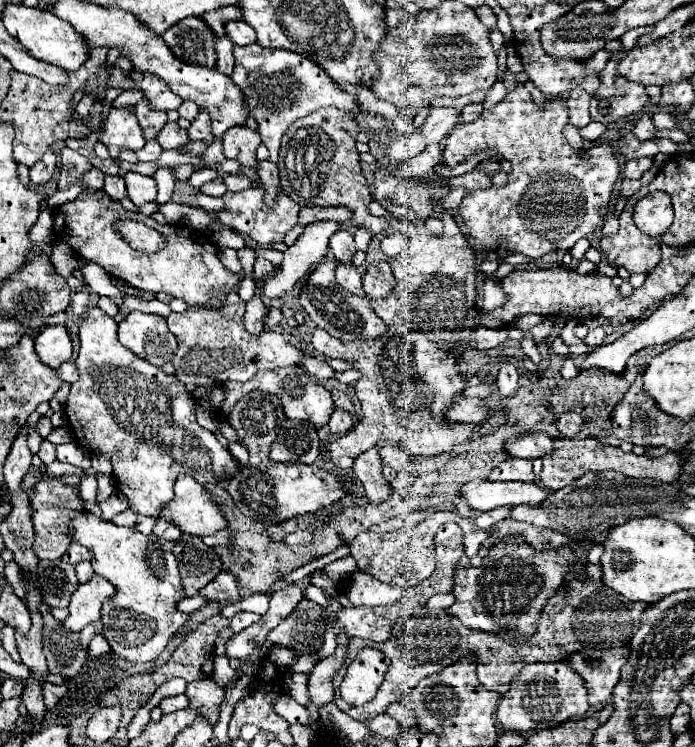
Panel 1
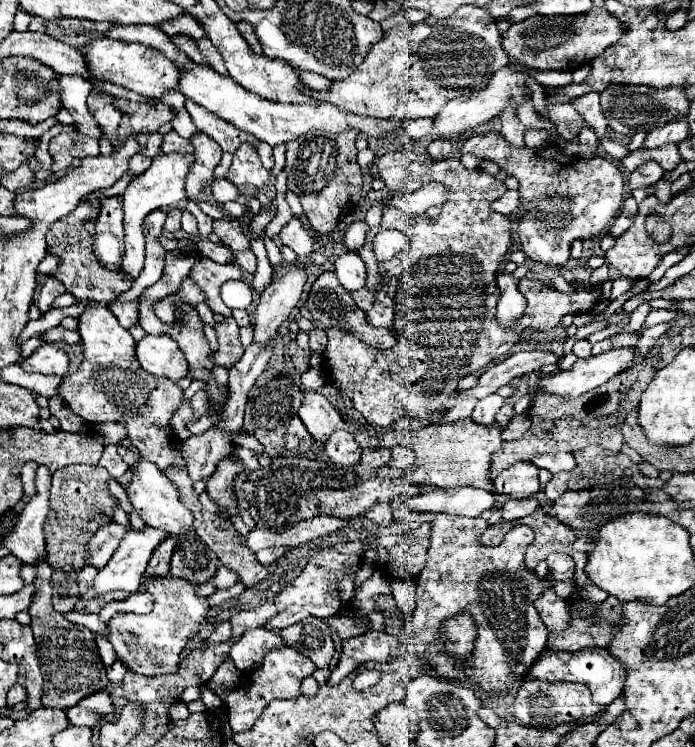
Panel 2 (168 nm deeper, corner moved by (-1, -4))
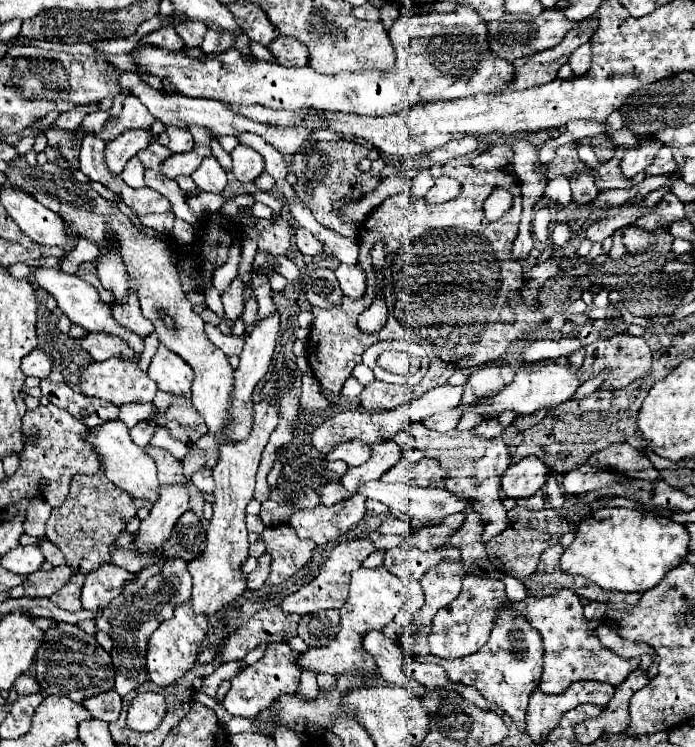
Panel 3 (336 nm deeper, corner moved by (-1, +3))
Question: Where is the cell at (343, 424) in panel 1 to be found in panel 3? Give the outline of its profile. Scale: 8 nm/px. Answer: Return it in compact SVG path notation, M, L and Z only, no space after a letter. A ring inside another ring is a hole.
M351 440L351 444L341 444L335 448L327 460L343 460L349 466L361 466L371 456L371 450L367 444L361 444L361 440Z

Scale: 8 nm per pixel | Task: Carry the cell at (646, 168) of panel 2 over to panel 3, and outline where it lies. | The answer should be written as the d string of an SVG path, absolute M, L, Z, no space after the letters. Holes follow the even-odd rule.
M661 148L651 164L651 168L645 170L649 176L655 176L655 174L673 174L677 172L677 162L671 154L671 148Z

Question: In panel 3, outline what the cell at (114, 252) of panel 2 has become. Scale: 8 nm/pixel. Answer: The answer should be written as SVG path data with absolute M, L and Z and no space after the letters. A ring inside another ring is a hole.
M115 248L109 254L101 254L97 262L101 284L113 292L113 304L123 304L127 300L127 272L123 272L123 264L119 264L119 256Z

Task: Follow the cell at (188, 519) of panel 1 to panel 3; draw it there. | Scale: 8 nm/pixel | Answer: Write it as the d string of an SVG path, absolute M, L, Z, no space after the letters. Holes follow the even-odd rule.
M107 420L99 426L99 430L87 428L85 440L87 440L87 444L93 446L97 458L99 458L101 470L113 484L119 484L119 488L125 488L125 492L131 492L131 496L135 496L135 498L147 498L151 502L155 502L159 498L155 462L131 440L129 428L121 420Z

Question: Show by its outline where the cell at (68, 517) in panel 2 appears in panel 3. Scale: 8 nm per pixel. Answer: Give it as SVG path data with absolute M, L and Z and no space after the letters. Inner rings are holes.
M103 472L95 476L75 476L71 480L71 492L63 506L53 508L51 518L47 522L47 540L57 544L57 548L67 558L67 564L81 574L89 574L95 568L111 562L111 550L115 540L129 520L137 516L137 506L133 504L133 496L123 488L111 484Z

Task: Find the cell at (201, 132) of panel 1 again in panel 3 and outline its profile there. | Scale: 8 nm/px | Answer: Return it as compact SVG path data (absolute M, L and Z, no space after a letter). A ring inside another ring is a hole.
M213 156L209 160L203 160L203 166L199 166L191 178L203 192L223 192L227 186L227 174Z

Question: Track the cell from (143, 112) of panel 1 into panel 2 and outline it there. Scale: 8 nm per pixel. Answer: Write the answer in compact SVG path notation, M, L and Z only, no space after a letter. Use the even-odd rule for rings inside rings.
M137 133L137 141L141 145L141 153L147 157L155 157L159 155L159 147L161 147L161 133Z

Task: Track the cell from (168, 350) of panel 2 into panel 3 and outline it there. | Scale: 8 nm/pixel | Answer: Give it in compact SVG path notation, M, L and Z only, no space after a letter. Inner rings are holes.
M163 344L159 346L147 374L151 380L155 380L159 390L179 398L191 398L191 380L193 380L191 366L175 352L163 348Z

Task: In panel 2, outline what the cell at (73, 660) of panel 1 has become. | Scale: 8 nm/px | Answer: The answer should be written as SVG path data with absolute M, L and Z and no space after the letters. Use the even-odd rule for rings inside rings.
M41 559L41 561L35 561L33 567L37 571L37 577L33 581L35 595L33 595L29 613L33 619L31 629L35 635L35 643L37 643L37 659L39 659L39 667L43 671L43 681L45 681L41 703L43 707L67 709L79 703L79 699L83 699L85 695L103 691L109 685L109 679L99 659L95 635L91 633L91 629L87 629L85 625L69 623L61 613L53 609L51 585L49 585L53 569L49 567L49 563Z

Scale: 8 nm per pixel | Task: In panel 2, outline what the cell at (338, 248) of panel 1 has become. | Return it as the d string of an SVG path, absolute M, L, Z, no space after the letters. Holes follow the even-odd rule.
M345 251L335 259L335 273L347 291L357 291L365 285L365 263L355 251Z

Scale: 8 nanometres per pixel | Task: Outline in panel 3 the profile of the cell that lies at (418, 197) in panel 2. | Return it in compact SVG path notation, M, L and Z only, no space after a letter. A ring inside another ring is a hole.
M441 176L435 180L433 188L427 192L427 202L429 204L441 204L441 202L449 202L453 198L457 198L457 194L461 192L461 184L455 178L449 176Z

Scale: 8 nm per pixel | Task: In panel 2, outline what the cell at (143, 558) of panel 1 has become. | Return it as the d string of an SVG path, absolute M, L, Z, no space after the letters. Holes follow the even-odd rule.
M143 577L141 585L143 591L151 593L155 599L153 611L147 615L115 613L107 623L107 639L115 647L117 657L125 663L127 669L141 675L171 673L179 667L179 655L187 639L197 633L199 625L207 617L207 597L197 597L195 585L177 577Z

